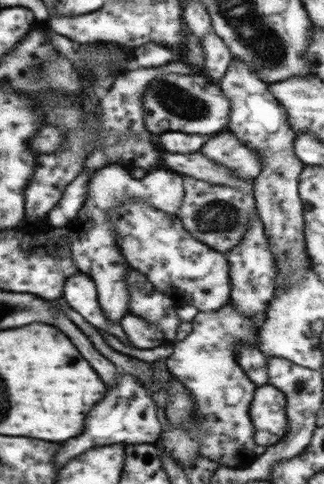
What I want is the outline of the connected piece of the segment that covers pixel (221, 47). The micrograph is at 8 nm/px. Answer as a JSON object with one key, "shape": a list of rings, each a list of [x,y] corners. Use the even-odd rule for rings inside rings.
{"shape":[[[214,31],[202,38],[202,45],[205,53],[202,74],[212,81],[220,81],[231,64],[231,50]]]}

